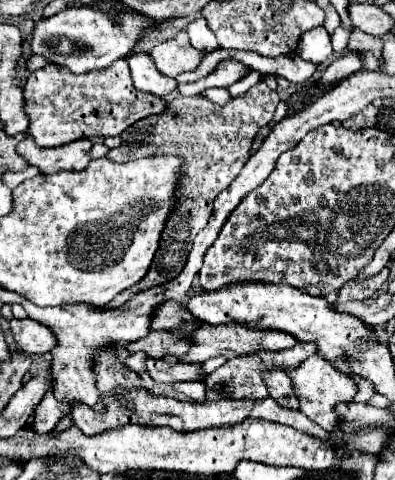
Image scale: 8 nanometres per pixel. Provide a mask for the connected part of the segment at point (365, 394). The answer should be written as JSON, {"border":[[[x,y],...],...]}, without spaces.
{"border":[[[356,378],[354,380],[356,384],[358,384],[358,394],[356,394],[356,402],[368,402],[372,396],[374,396],[374,390],[372,390],[372,386],[368,386],[368,382],[366,380],[362,380],[362,378]]]}

